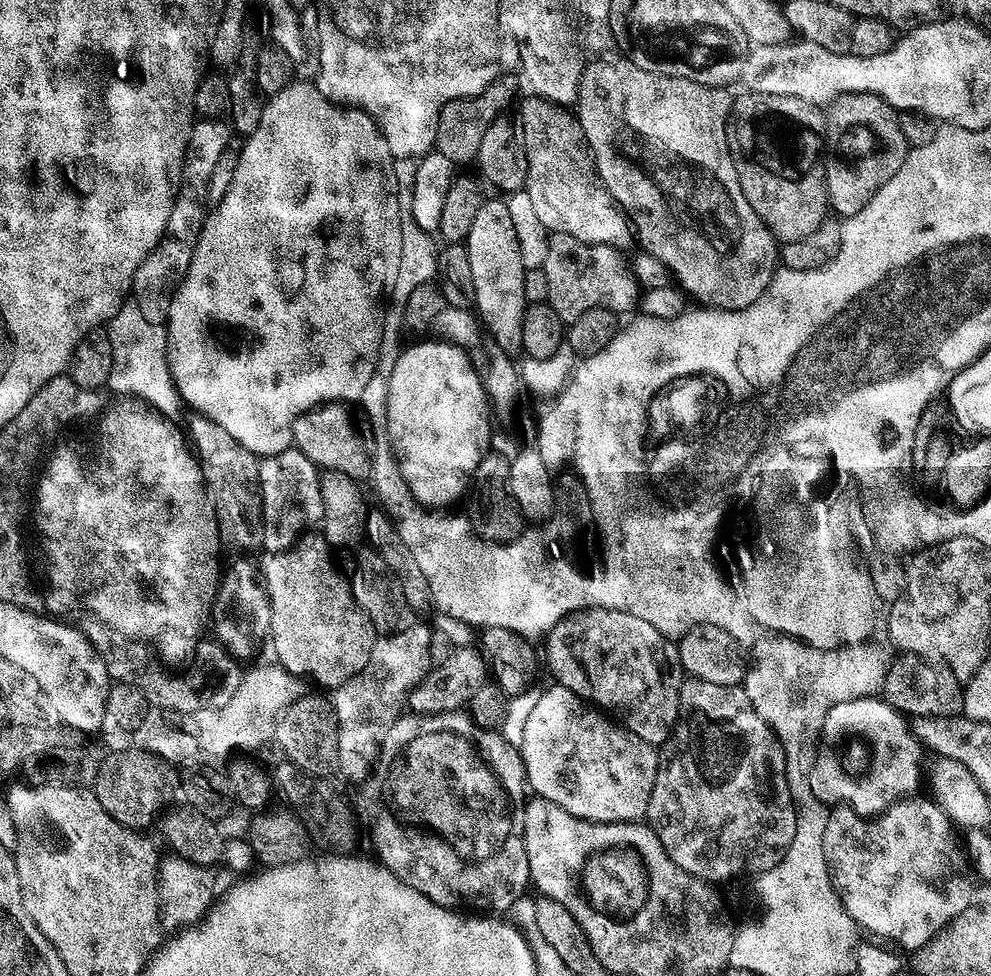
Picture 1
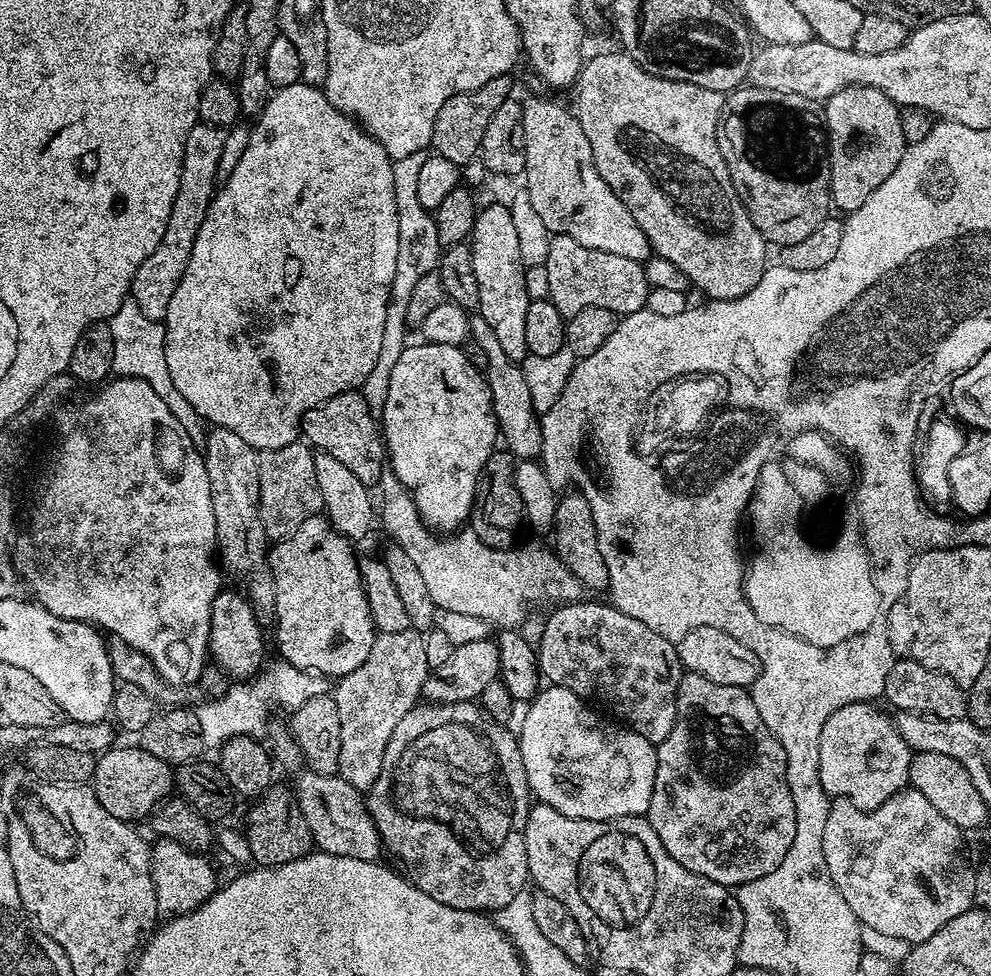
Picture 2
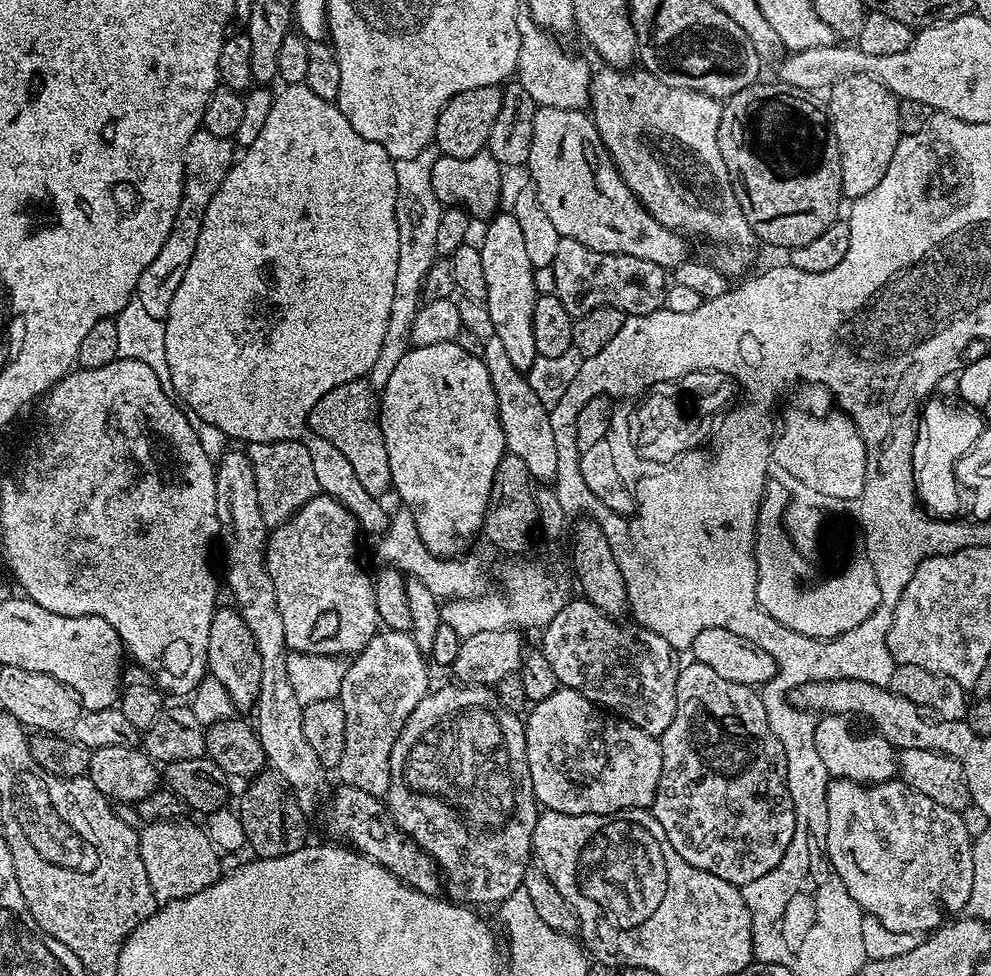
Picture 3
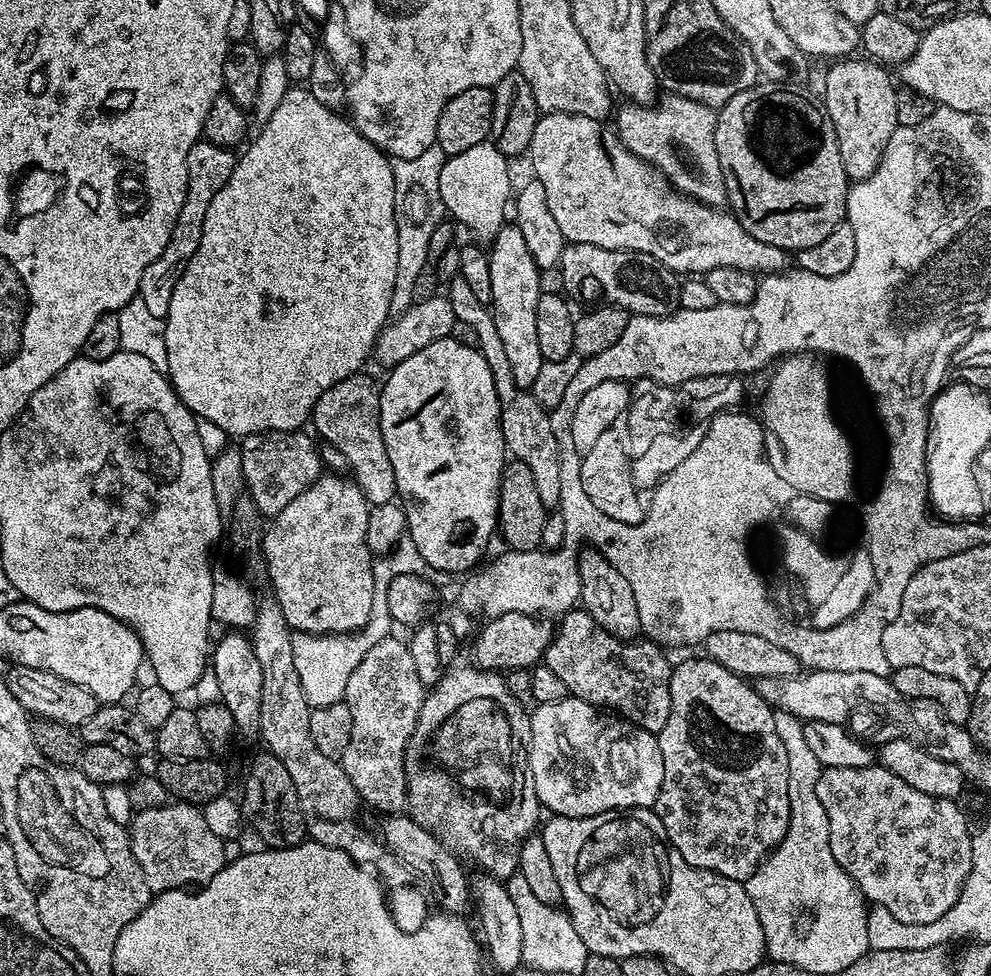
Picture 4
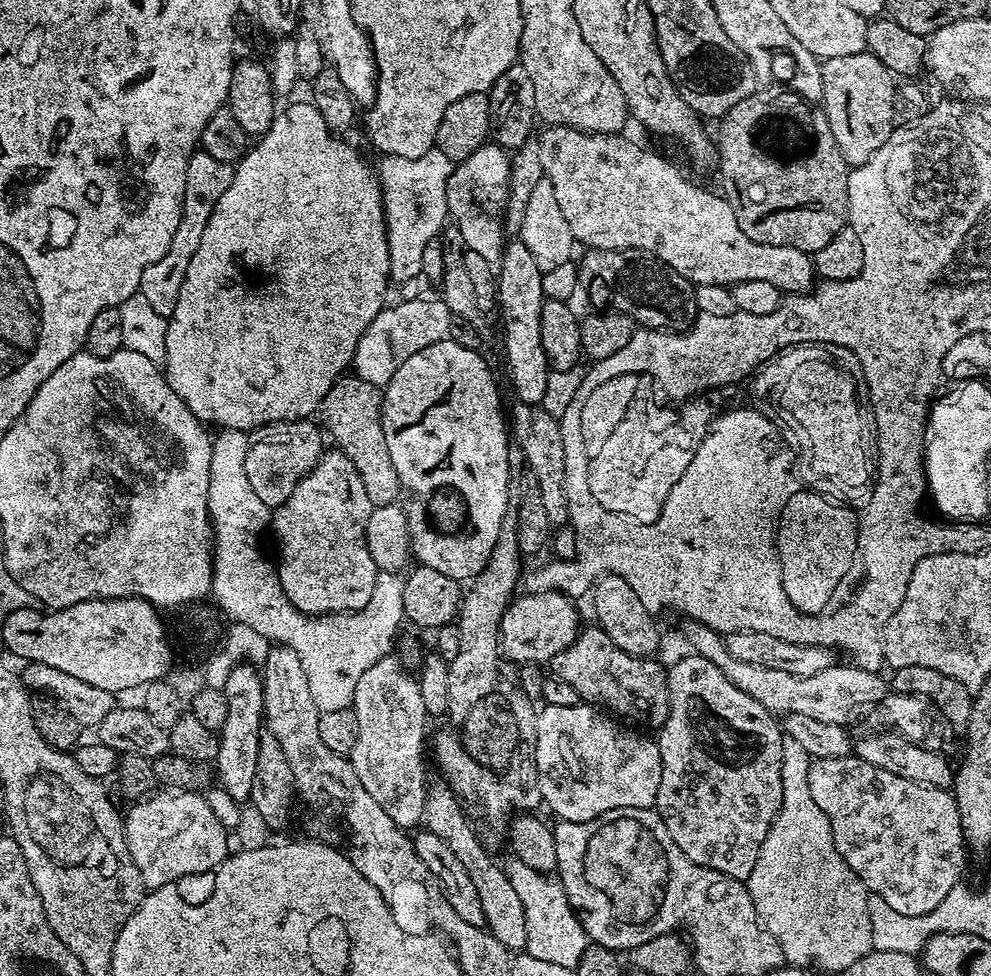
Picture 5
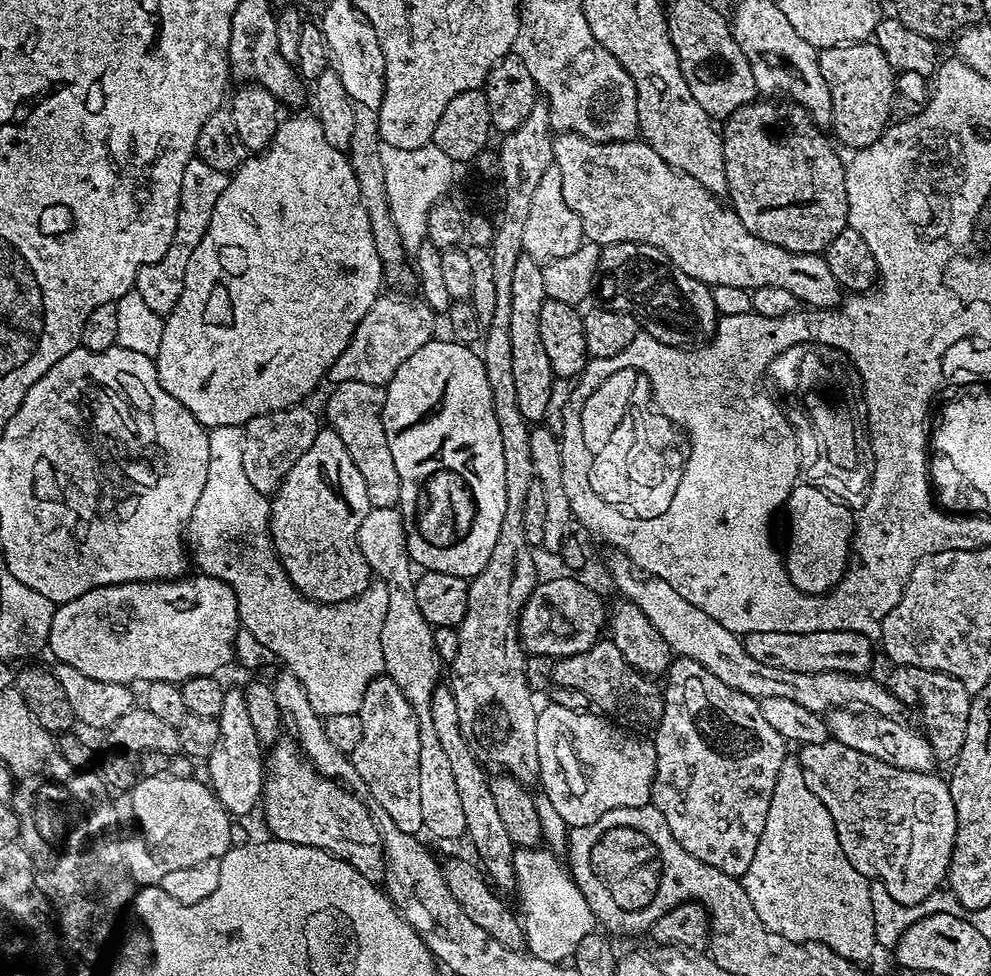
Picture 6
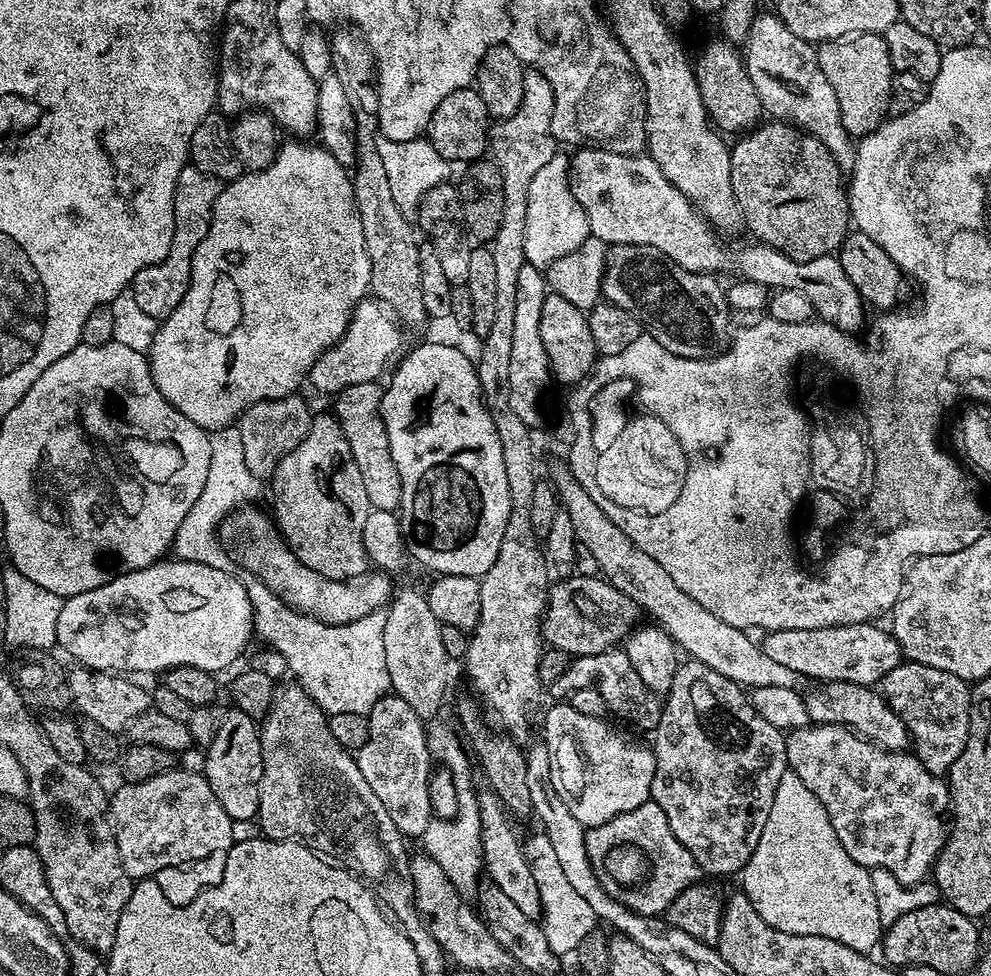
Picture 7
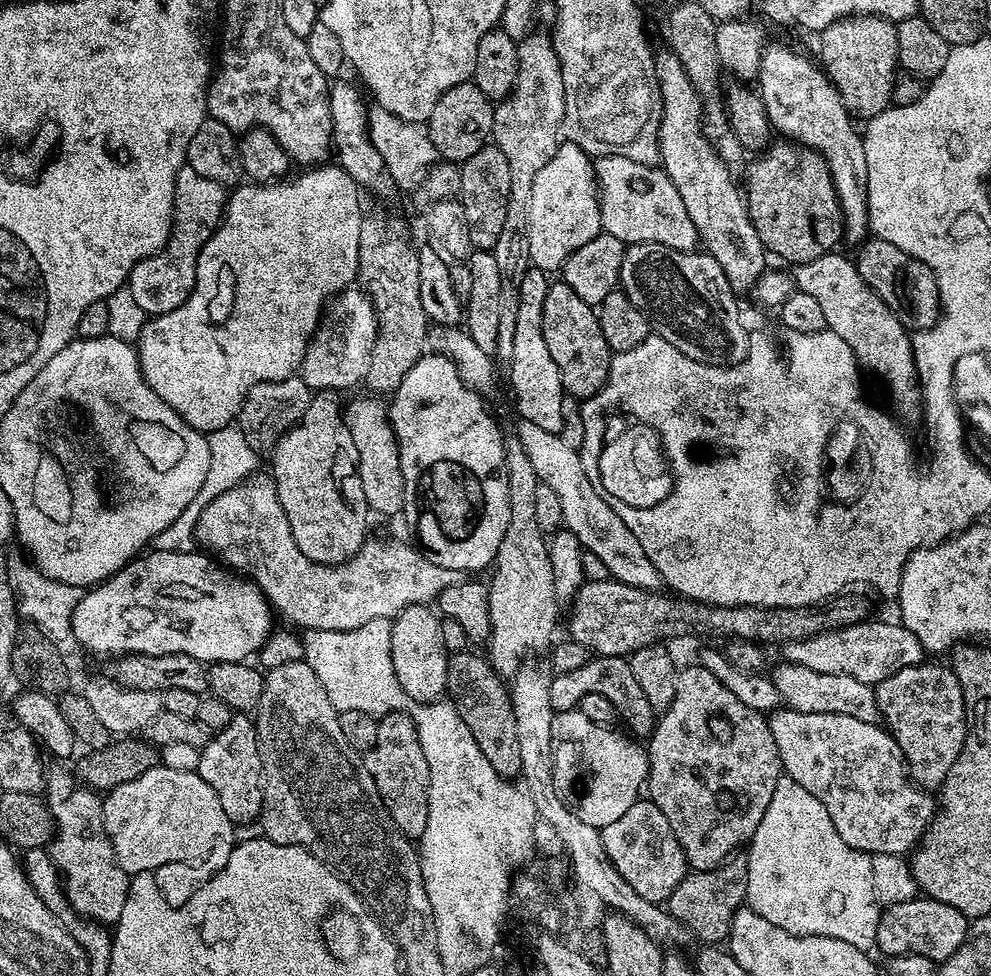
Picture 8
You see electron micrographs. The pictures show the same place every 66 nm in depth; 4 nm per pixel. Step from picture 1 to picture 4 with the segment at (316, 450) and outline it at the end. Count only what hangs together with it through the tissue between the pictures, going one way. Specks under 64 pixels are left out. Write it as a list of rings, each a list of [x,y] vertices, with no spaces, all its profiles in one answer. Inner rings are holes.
[[[364,375],[347,376],[342,378],[342,382],[330,386],[330,390],[326,390],[326,394],[322,394],[322,398],[318,398],[318,402],[313,406],[310,424],[311,427],[316,427],[317,433],[315,432],[315,435],[323,443],[333,444],[342,452],[348,463],[347,471],[350,473],[351,479],[355,480],[360,487],[369,505],[373,506],[395,501],[398,493],[394,478],[394,466],[390,466],[390,454],[386,454],[386,442],[382,438],[382,430],[380,429],[381,385],[375,384],[370,377]]]

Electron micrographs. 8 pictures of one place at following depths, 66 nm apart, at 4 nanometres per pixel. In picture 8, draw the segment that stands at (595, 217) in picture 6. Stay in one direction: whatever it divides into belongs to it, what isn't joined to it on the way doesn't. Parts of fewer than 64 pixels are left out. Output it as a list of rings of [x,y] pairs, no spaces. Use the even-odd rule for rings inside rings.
[[[601,156],[595,161],[594,171],[603,231],[626,246],[661,244],[679,252],[690,252],[697,247],[694,222],[690,222],[690,214],[686,214],[686,206],[682,206],[682,194],[674,190],[674,182],[670,182],[663,167],[630,162],[630,158]],[[833,250],[822,254],[822,258],[814,258],[814,262],[795,265],[795,287],[819,303],[827,331],[846,342],[861,369],[868,371],[869,368],[888,387],[888,396],[896,407],[895,415],[916,420],[920,416],[920,408],[922,412],[922,389],[920,377],[916,374],[916,355],[912,353],[909,329],[896,312],[866,286],[855,263],[838,253]]]

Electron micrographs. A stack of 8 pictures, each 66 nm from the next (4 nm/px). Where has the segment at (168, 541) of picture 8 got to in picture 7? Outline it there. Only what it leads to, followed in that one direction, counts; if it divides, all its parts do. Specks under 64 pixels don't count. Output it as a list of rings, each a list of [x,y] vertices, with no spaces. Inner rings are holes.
[[[239,427],[215,429],[209,435],[210,442],[210,474],[206,474],[206,486],[202,486],[202,494],[198,494],[198,502],[190,506],[186,518],[182,518],[182,526],[172,539],[171,555],[177,560],[198,562],[202,566],[215,568],[228,568],[230,552],[220,541],[220,523],[225,520],[228,513],[251,505],[252,500],[260,496],[261,481],[250,474],[246,466],[246,454],[242,454],[242,434]]]

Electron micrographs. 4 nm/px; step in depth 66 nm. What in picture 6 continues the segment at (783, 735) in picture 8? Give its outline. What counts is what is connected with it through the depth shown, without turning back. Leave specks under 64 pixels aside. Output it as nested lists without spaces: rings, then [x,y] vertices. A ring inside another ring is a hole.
[[[831,738],[803,745],[798,759],[802,775],[806,777],[806,786],[814,790],[818,802],[822,802],[830,818],[834,818],[842,854],[850,858],[850,866],[854,866],[858,874],[870,882],[884,884],[890,896],[903,904],[917,904],[930,898],[930,894],[941,891],[948,878],[956,837],[956,807],[943,775],[902,770],[878,758],[870,758],[870,754],[862,754],[862,750],[842,746],[842,742]]]

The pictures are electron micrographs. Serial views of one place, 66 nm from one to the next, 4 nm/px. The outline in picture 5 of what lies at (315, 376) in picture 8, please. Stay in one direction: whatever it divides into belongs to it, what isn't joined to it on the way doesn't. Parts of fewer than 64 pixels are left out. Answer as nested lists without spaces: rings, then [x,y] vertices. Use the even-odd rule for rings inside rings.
[[[439,297],[414,298],[394,306],[387,305],[379,312],[371,325],[363,332],[355,347],[355,358],[352,363],[355,375],[379,388],[388,384],[398,367],[411,355],[424,350],[426,346],[437,344],[447,339],[452,312],[444,300]]]

